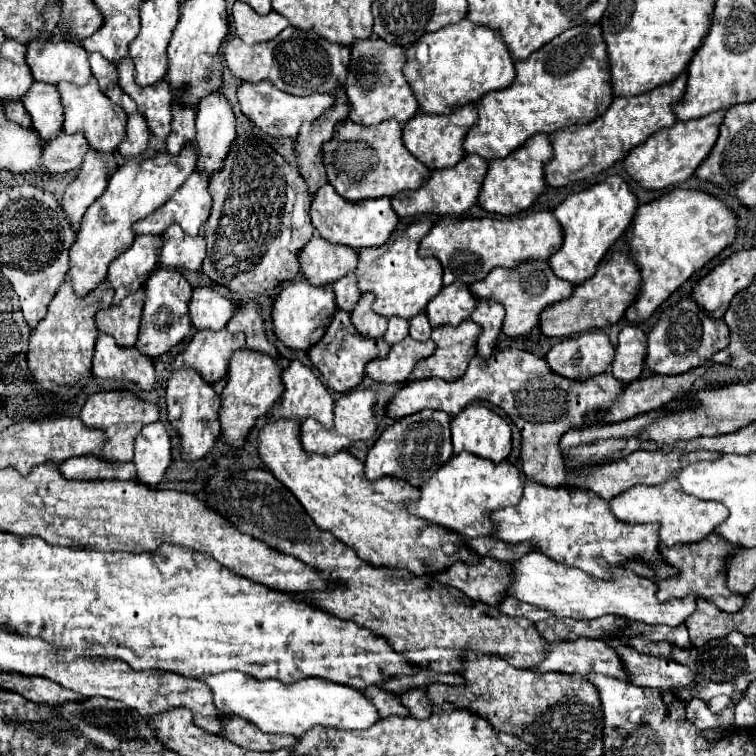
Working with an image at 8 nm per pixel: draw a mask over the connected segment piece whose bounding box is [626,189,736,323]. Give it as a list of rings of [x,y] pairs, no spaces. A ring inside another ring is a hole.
[[[672,189],[656,201],[640,205],[630,225],[628,247],[642,273],[642,289],[628,307],[626,319],[644,323],[690,275],[702,269],[736,237],[736,217],[720,199],[694,189]]]

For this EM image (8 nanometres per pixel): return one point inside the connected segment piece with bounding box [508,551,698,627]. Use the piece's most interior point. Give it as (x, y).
(567, 592)

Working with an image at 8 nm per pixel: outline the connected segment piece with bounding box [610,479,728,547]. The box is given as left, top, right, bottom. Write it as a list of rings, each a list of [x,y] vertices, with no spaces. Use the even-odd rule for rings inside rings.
[[[668,479],[660,485],[634,485],[632,489],[616,495],[612,501],[612,513],[626,523],[660,523],[660,541],[668,547],[676,545],[676,543],[696,543],[702,541],[704,537],[708,537],[710,533],[714,533],[716,525],[720,525],[726,517],[728,517],[728,509],[718,503],[718,501],[700,501],[698,497],[692,497],[688,493],[684,493],[680,489],[680,483],[676,479]]]

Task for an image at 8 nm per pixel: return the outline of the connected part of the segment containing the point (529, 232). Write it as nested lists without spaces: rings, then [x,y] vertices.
[[[550,211],[528,213],[524,217],[506,219],[468,219],[444,217],[430,233],[422,239],[418,253],[422,257],[436,257],[444,267],[444,285],[462,281],[466,285],[484,279],[494,267],[516,267],[516,263],[542,259],[546,261],[552,253],[562,247],[562,227]]]

